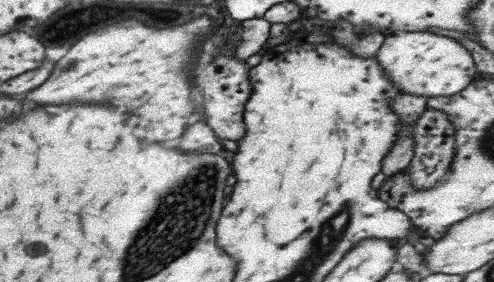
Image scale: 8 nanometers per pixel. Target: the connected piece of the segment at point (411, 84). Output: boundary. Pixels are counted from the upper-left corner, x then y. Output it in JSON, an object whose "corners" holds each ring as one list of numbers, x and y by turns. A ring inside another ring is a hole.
{"corners":[[391,32,375,56,379,68,393,82,399,94,425,96,425,98,449,98,465,90,473,82,473,72,477,70,471,54,457,44,453,38,435,36,429,32]]}

